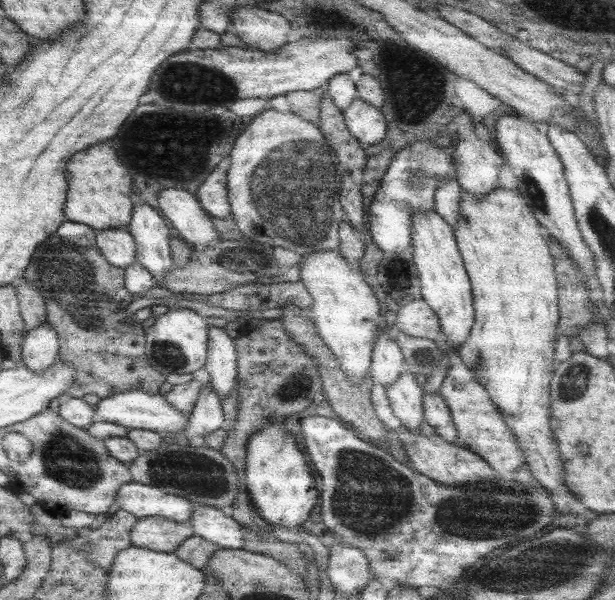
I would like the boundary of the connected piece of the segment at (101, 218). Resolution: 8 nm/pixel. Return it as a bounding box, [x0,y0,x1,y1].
[54,142,134,248]

